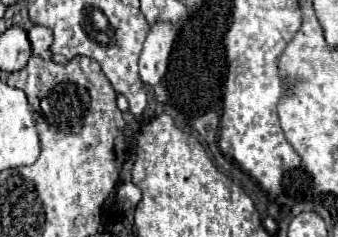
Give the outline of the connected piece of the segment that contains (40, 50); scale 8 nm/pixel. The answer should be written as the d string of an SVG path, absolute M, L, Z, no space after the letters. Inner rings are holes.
M32 26L28 32L28 38L32 42L32 52L44 60L50 60L50 44L52 44L52 30L46 26Z

